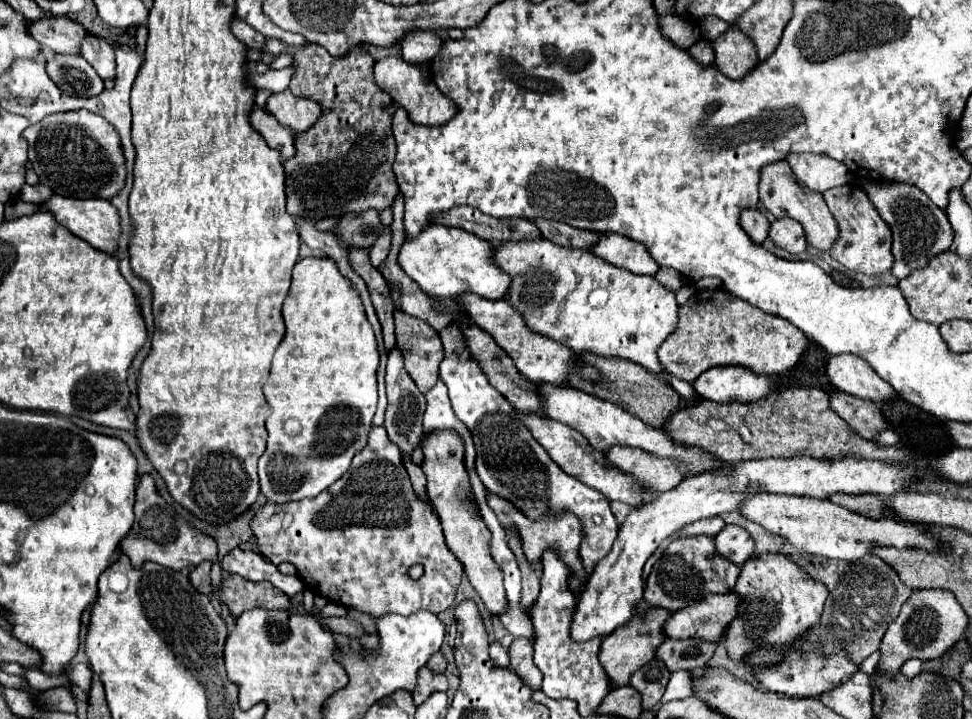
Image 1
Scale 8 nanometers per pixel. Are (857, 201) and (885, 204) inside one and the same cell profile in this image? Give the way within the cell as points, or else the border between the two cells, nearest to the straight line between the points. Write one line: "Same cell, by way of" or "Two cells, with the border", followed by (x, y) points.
Two cells, with the border (861, 184), (867, 197), (869, 197), (875, 209), (877, 209), (880, 218), (887, 223), (892, 233), (894, 263), (890, 272)

